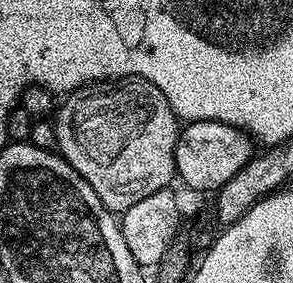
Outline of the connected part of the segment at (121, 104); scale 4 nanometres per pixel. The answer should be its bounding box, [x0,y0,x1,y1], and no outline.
[55,79,179,215]

